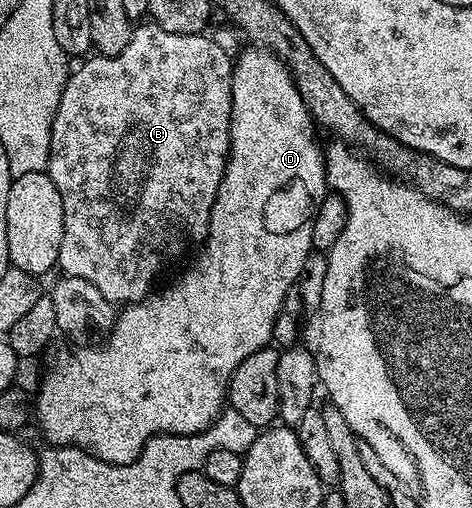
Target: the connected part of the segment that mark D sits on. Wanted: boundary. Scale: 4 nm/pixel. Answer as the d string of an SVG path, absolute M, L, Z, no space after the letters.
M247 48L234 59L231 72L231 154L227 157L227 167L221 180L221 188L217 192L217 200L213 204L213 212L209 220L207 236L198 251L199 259L180 276L179 282L167 286L164 290L156 289L148 293L140 302L124 305L110 327L107 339L100 346L79 346L76 350L59 350L55 359L47 366L43 374L43 383L39 386L39 395L33 398L33 418L39 421L39 430L52 446L76 446L78 450L87 450L102 462L114 466L124 466L136 462L139 453L145 448L149 439L159 434L199 434L215 423L215 419L223 413L229 398L229 387L233 372L245 360L245 356L253 356L253 352L262 350L272 341L271 333L277 320L277 312L283 302L288 301L293 287L301 276L301 268L305 268L305 260L313 252L311 237L313 236L313 220L321 208L324 198L329 193L327 185L327 163L324 151L319 150L319 142L315 139L316 123L301 92L295 83L291 70L271 50L266 48Z

